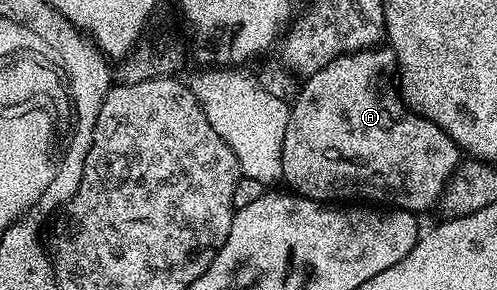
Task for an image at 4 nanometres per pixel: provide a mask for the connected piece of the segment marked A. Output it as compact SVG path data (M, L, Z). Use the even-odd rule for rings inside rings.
M387 46L375 48L363 48L360 52L351 52L345 56L334 58L322 70L318 70L312 76L303 81L300 93L296 101L291 101L288 109L288 125L286 126L286 138L282 138L282 180L295 195L321 202L348 202L353 196L356 202L379 202L384 206L405 208L407 212L423 214L427 208L432 208L441 203L444 195L444 185L453 176L462 163L462 150L449 138L432 120L427 120L411 110L406 110L406 105L398 91L398 69L396 55Z

